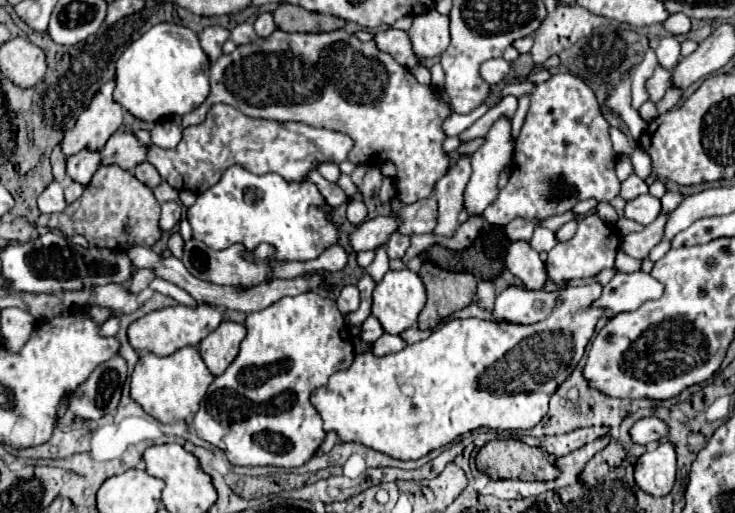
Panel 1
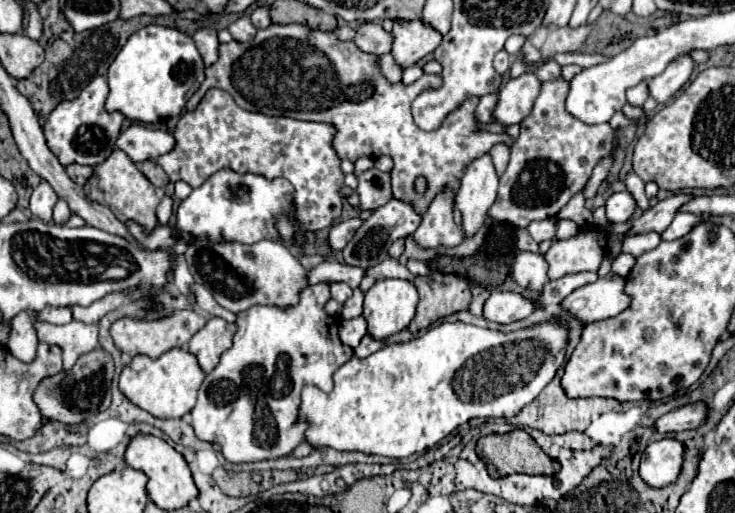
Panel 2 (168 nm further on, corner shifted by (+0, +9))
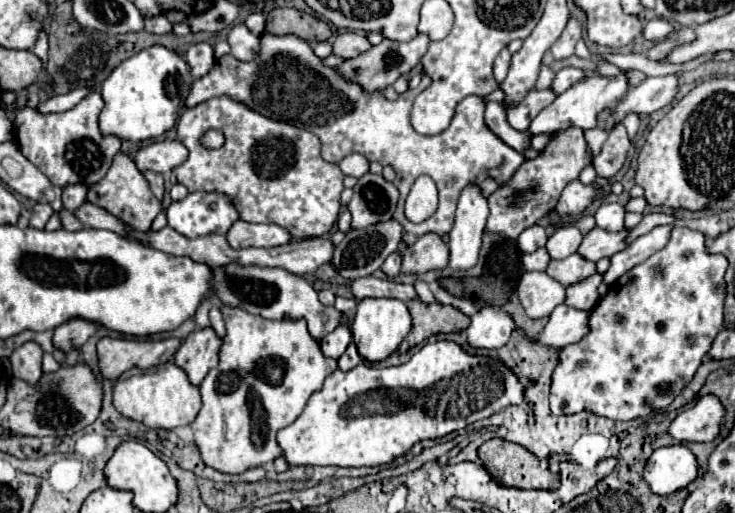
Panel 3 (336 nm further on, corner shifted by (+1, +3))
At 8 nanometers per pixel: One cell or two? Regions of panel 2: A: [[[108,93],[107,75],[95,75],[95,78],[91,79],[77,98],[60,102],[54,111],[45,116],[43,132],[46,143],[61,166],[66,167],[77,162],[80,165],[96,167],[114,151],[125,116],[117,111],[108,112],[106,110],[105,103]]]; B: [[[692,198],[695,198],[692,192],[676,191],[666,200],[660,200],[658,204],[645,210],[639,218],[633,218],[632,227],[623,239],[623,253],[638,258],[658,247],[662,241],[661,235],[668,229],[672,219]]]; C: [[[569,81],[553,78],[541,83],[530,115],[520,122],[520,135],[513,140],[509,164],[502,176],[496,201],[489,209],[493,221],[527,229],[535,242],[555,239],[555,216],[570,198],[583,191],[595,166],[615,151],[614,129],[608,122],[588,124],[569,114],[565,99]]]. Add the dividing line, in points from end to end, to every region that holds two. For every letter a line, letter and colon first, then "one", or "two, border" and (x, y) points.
A: one
B: two, border (626, 234), (653, 230), (660, 235)
C: two, border (554, 218), (545, 217), (534, 220), (527, 228)

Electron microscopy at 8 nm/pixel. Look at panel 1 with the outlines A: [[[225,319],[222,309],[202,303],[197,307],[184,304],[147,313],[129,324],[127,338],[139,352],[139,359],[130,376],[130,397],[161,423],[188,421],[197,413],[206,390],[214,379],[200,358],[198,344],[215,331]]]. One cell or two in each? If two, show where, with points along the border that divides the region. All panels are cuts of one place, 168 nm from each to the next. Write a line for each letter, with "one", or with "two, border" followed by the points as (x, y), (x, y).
A: two, border (197, 348), (183, 346), (164, 355), (148, 350), (139, 352)

